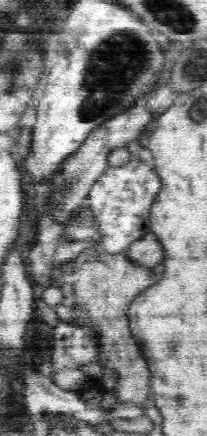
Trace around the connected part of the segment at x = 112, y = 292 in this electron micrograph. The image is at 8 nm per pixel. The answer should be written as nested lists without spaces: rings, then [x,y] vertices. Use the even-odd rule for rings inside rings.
[[[89,246],[74,259],[63,263],[57,277],[57,285],[63,292],[61,302],[54,306],[57,317],[97,328],[103,346],[107,347],[101,357],[104,360],[102,367],[117,373],[117,385],[112,389],[117,403],[132,401],[145,408],[151,399],[150,371],[139,343],[132,335],[128,311],[137,295],[155,284],[156,278],[151,266],[133,262],[127,250],[111,254],[97,246]]]

